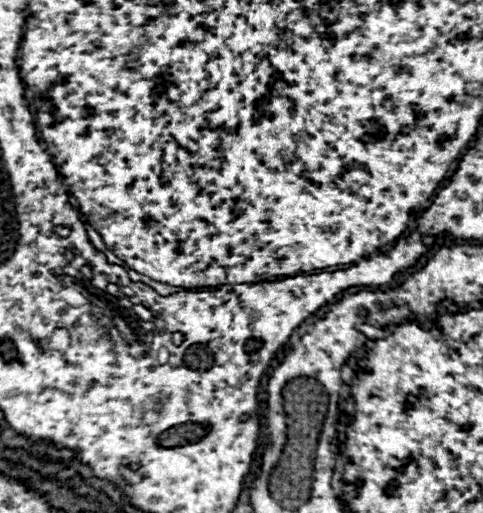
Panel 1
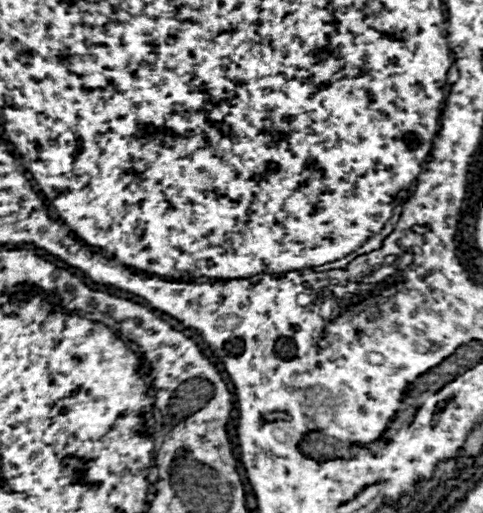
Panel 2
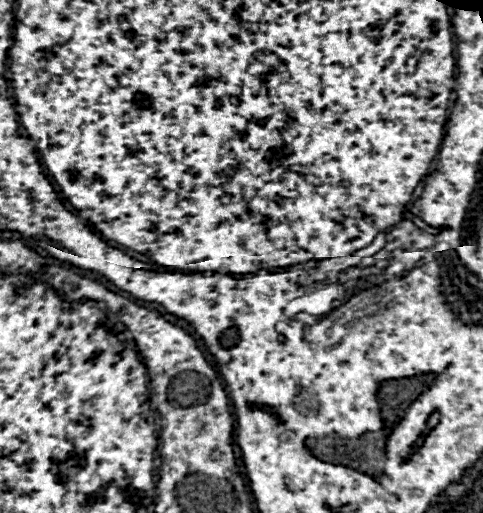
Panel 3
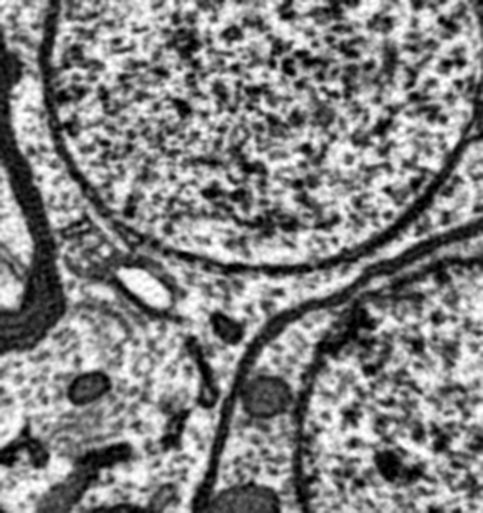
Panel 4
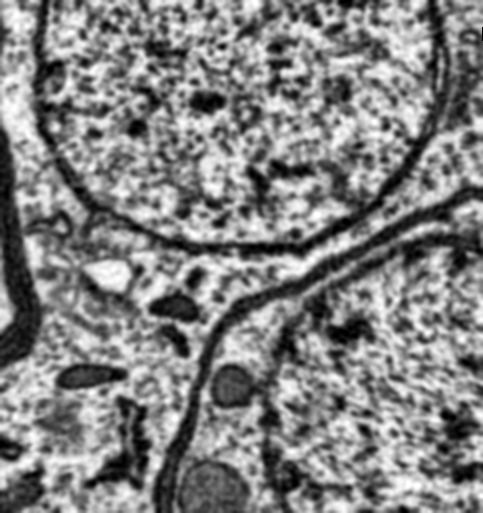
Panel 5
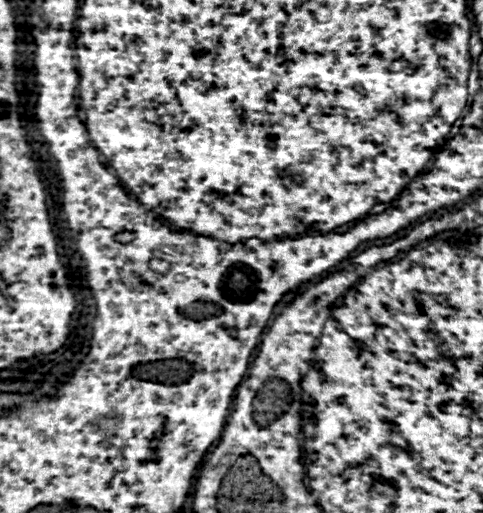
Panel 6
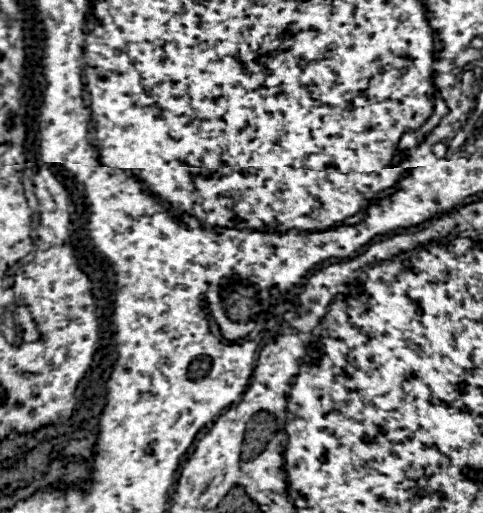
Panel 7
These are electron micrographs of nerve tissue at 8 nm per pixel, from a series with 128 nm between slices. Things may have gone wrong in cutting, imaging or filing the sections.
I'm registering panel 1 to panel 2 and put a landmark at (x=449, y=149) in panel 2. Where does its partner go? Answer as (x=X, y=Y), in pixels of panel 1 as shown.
(x=34, y=149)

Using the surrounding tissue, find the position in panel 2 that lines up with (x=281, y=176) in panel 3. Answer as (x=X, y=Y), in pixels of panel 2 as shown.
(x=268, y=175)

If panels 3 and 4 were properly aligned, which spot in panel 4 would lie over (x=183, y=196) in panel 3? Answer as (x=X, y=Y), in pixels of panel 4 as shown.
(x=313, y=197)

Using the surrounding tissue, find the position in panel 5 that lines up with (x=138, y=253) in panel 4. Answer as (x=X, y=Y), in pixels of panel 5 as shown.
(x=108, y=246)

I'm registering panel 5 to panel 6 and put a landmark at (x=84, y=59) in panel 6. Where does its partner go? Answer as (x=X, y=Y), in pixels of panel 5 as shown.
(x=57, y=53)

